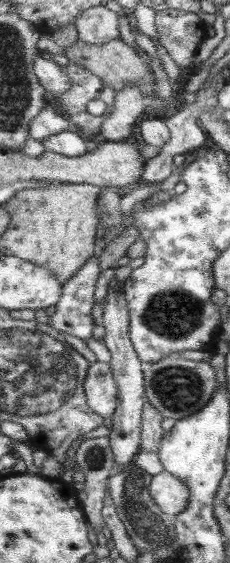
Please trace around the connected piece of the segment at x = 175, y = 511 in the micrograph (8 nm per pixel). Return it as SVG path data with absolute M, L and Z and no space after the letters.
M165 470L153 477L150 492L159 507L168 515L178 517L188 508L191 492L187 484L171 472Z

